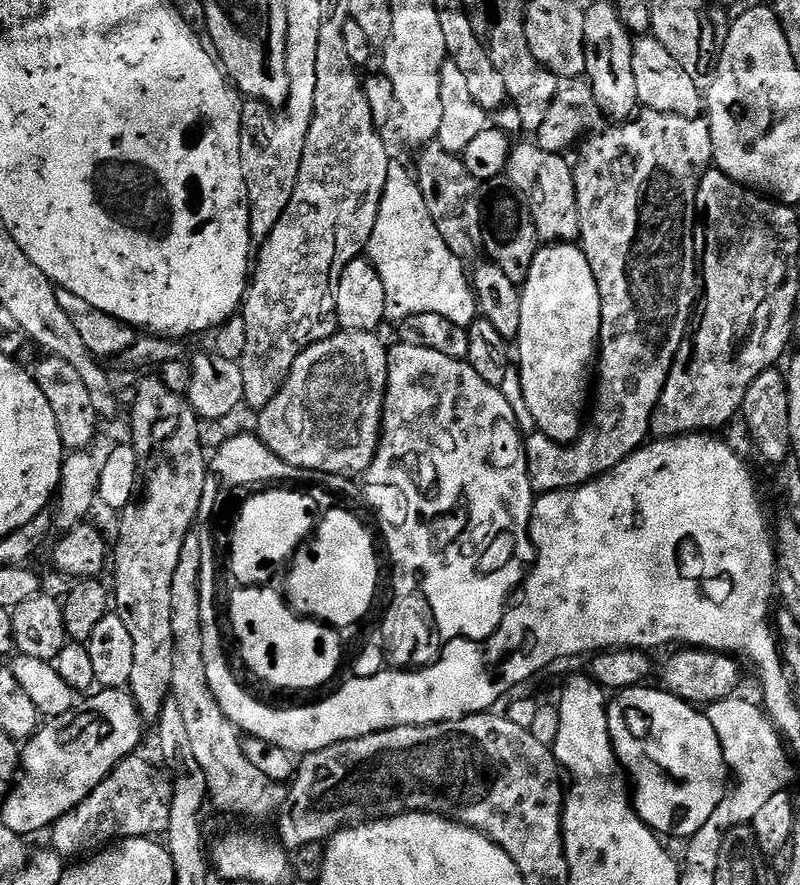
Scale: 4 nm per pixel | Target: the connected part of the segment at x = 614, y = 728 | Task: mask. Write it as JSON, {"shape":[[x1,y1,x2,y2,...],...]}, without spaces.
{"shape":[[659,686,648,687,624,688,609,699,612,749,634,789,640,821,661,837,690,838,723,802,730,773,708,715]]}

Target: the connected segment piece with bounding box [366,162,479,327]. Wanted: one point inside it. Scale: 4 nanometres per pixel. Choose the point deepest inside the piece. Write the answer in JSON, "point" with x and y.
{"point":[420,273]}

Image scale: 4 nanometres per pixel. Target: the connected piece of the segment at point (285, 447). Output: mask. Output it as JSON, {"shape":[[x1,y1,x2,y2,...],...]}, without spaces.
{"shape":[[340,330,335,336,326,338,317,344,311,344,302,354,298,354,287,382,281,386,275,398,266,407,259,409,258,412,258,416,260,416,259,438,271,452,278,454,278,458,282,458,282,462,290,462,290,466,302,468,308,474,325,472,328,476,355,478,356,475,359,477,367,472,370,462,374,462,376,448,380,444,380,424,384,421,384,395,388,389,388,348,377,336,375,331,350,332]]}

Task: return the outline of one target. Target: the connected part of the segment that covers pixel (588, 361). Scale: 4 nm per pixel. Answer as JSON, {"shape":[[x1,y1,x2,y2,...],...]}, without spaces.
{"shape":[[552,242,541,247,536,253,534,262,530,266,530,274,524,279,520,288,522,298,522,323,518,326,518,334,514,341,514,348,520,351,520,392,524,395,524,404,532,415,535,427,544,436,549,436,559,444,570,444,580,435,585,427,584,403,590,400,590,377,594,372,594,365,598,360,598,345,600,342,600,323,602,322,602,302,598,294,598,282,594,282,594,270,590,270,590,262,586,258,584,249,572,242]]}

